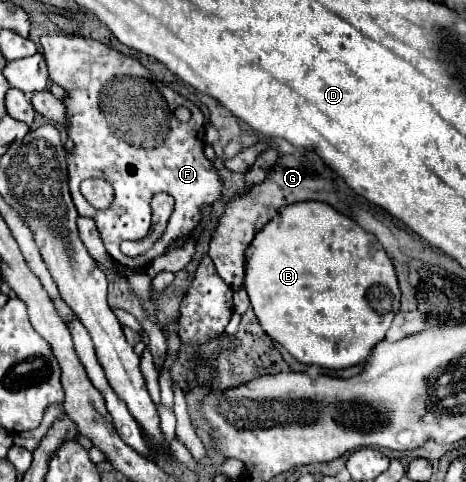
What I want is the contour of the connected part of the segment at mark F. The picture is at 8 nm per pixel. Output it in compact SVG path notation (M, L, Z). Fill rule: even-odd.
M63 32L45 34L41 36L41 44L45 50L51 80L69 92L65 106L71 120L69 134L75 146L73 150L67 152L67 168L69 168L69 190L73 204L79 216L89 216L97 222L101 240L111 258L115 258L123 266L141 268L149 264L155 256L161 256L175 238L189 234L199 222L199 208L203 204L213 204L221 194L219 176L203 154L205 118L193 102L189 102L175 90L167 88L163 82L153 84L149 96L153 94L157 96L157 102L161 100L161 106L157 104L157 110L161 110L161 114L165 116L165 132L161 136L161 142L157 142L151 148L131 144L129 142L131 132L143 130L147 112L139 108L137 104L139 98L133 98L131 106L131 96L115 94L111 84L121 76L145 78L147 70L137 60L123 56L117 50L111 50L109 46L95 42L91 38L83 38L79 34L63 34ZM177 106L187 106L191 110L189 122L183 124L175 120L173 110ZM87 178L103 178L113 186L115 198L107 210L93 208L81 194L79 186ZM157 192L167 192L175 198L175 210L167 222L167 228L163 236L155 242L155 246L149 248L147 254L139 254L135 258L125 256L119 250L119 244L123 240L141 240L149 234L151 228L149 202Z

